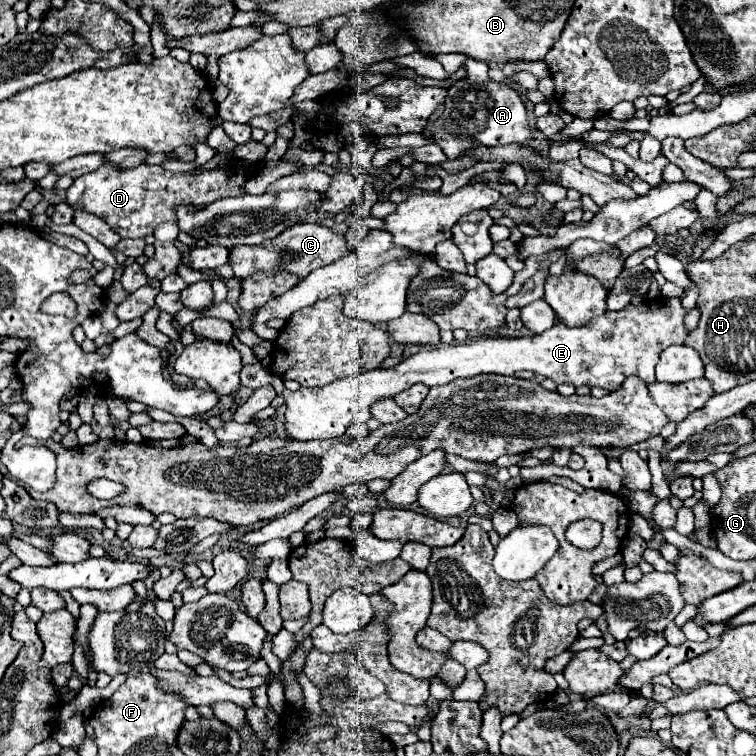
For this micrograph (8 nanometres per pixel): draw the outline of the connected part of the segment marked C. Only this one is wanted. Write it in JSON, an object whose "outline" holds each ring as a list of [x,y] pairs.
{"outline":[[[296,224],[282,232],[280,236],[266,240],[258,246],[236,246],[230,252],[230,262],[234,268],[234,276],[238,280],[244,280],[252,272],[264,270],[264,272],[274,272],[278,268],[286,268],[288,272],[296,272],[298,276],[306,276],[312,270],[332,264],[334,260],[346,256],[350,252],[348,240],[344,234],[336,234],[334,230],[322,226],[322,224]]]}

